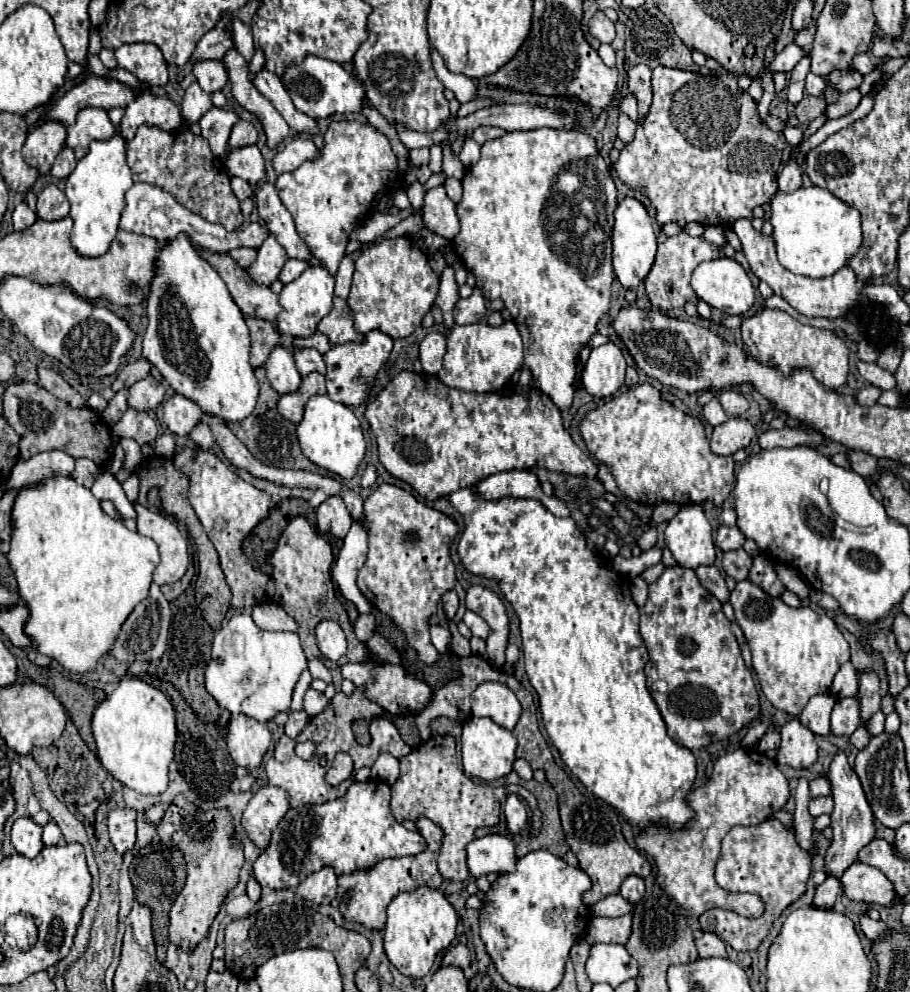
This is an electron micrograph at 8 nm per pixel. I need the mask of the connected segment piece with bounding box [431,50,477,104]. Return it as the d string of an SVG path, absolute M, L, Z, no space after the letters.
M431 50L431 60L433 60L435 74L443 82L443 86L449 88L455 94L455 98L459 100L459 104L467 104L475 96L475 90L477 90L475 82L471 78L467 78L465 74L449 72L437 50Z

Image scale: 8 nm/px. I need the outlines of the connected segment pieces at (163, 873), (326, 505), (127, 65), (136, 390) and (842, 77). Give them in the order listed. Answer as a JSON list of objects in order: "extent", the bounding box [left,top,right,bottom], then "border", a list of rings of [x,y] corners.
[{"extent":[129,842,185,962],"border":[[[153,842],[147,844],[131,862],[129,866],[129,876],[135,888],[135,898],[149,906],[153,912],[153,936],[155,936],[155,944],[157,944],[157,960],[165,962],[165,952],[167,952],[167,942],[169,942],[169,910],[173,900],[177,898],[177,894],[183,890],[185,886],[185,860],[183,854],[177,848],[169,848],[161,842]]]},{"extent":[317,496,351,538],"border":[[[329,496],[319,508],[317,508],[317,528],[321,532],[331,532],[337,538],[345,538],[345,534],[351,528],[351,516],[343,502],[343,498]]]},{"extent":[115,44,167,88],"border":[[[123,44],[115,50],[117,66],[135,74],[151,88],[167,84],[167,62],[155,44]]]},{"extent":[129,374,165,412],"border":[[[151,374],[129,388],[129,406],[141,412],[157,408],[165,398],[165,386],[157,382]]]},{"extent":[827,68,861,94],"border":[[[839,68],[839,70],[833,70],[833,72],[827,76],[827,82],[829,82],[839,94],[845,94],[845,92],[849,92],[849,90],[859,88],[859,84],[861,84],[861,74],[859,74],[855,68]]]}]

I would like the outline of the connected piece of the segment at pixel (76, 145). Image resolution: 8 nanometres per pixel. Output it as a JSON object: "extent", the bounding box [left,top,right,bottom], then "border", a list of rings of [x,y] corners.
{"extent":[67,108,115,158],"border":[[[81,108],[75,124],[67,126],[67,146],[73,148],[77,158],[83,158],[93,140],[109,140],[115,134],[115,126],[109,120],[105,108]]]}

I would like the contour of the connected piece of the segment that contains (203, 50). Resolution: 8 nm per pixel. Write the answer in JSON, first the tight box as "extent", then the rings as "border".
{"extent":[193,26,233,62],"border":[[[215,26],[213,30],[209,30],[197,42],[197,48],[193,52],[193,60],[197,60],[197,62],[203,62],[203,60],[221,60],[231,46],[233,46],[231,30]]]}

